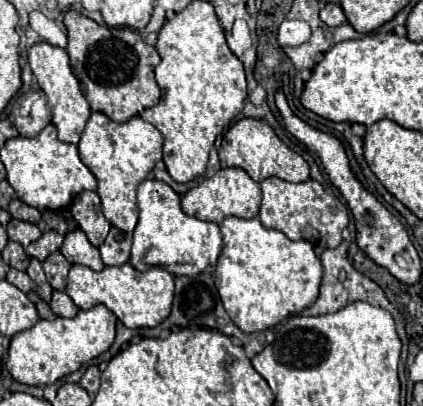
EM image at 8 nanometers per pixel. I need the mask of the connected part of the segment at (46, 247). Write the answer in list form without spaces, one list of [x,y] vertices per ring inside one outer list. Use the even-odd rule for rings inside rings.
[[[47,231],[47,233],[41,235],[41,239],[33,241],[33,243],[25,249],[25,253],[27,253],[29,257],[35,257],[35,259],[43,261],[47,255],[59,251],[59,249],[61,249],[61,243],[63,243],[63,237],[61,237],[57,231]]]

